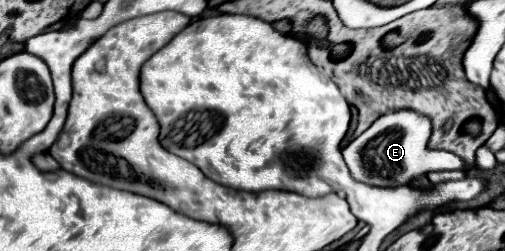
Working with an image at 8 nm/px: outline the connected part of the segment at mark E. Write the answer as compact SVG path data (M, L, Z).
M410 108L392 110L372 122L368 130L356 136L344 150L344 162L356 182L378 186L378 188L398 188L408 186L420 176L442 170L462 170L462 160L450 152L432 150L428 140L432 136L432 120Z

